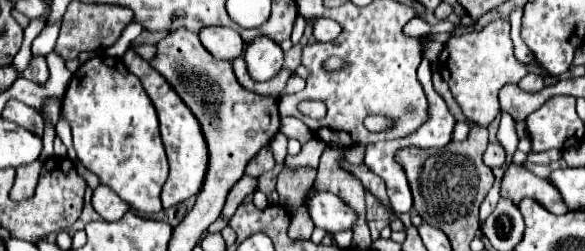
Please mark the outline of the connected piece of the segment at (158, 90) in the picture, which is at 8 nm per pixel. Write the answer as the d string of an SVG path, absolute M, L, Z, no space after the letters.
M126 51L122 61L128 67L128 71L134 73L142 81L148 97L152 99L152 103L158 111L160 133L162 133L162 141L164 141L164 147L166 147L168 163L170 163L170 175L168 175L168 181L162 187L162 207L168 209L168 207L174 207L180 201L196 195L198 189L202 187L202 177L206 175L206 161L208 161L206 141L204 141L204 137L200 133L200 125L194 119L194 115L190 113L190 109L186 109L184 101L174 93L174 89L170 89L166 79L156 69L150 67L148 61L144 61L134 51Z

